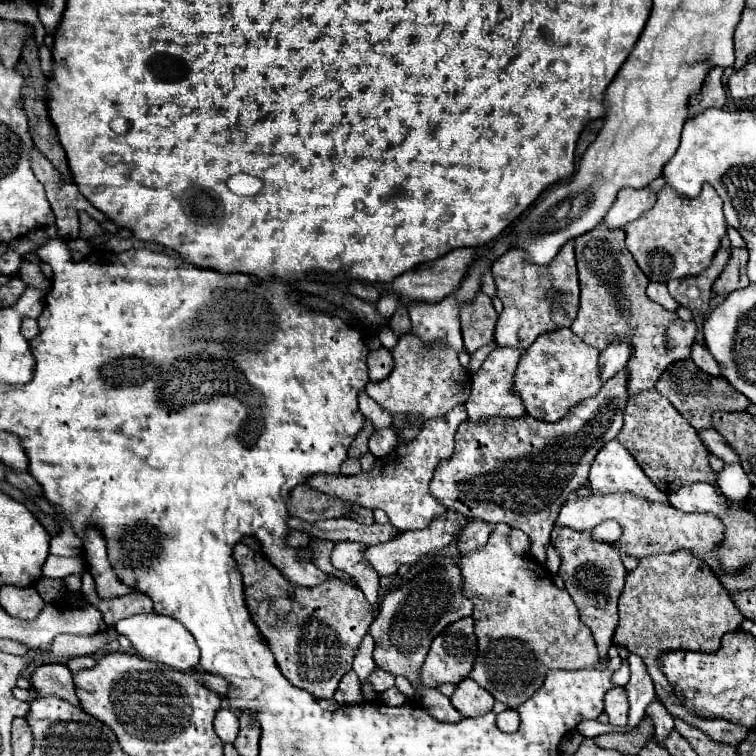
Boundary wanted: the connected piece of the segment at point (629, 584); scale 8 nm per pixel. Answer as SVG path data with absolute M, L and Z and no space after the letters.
M686 549L668 553L668 555L656 553L656 555L644 557L640 559L638 567L630 571L626 577L618 611L620 611L620 623L614 633L614 645L626 647L630 653L638 655L646 663L646 669L656 687L656 695L658 699L664 701L670 715L680 717L686 723L692 723L714 741L738 745L746 737L746 727L724 719L704 719L704 717L700 719L688 713L686 707L676 701L658 665L660 655L668 651L716 653L720 647L720 639L726 633L740 629L740 623L744 621L744 617L728 597L726 589L720 585L720 581L716 581L716 575L712 573L712 569L700 557L696 557Z

